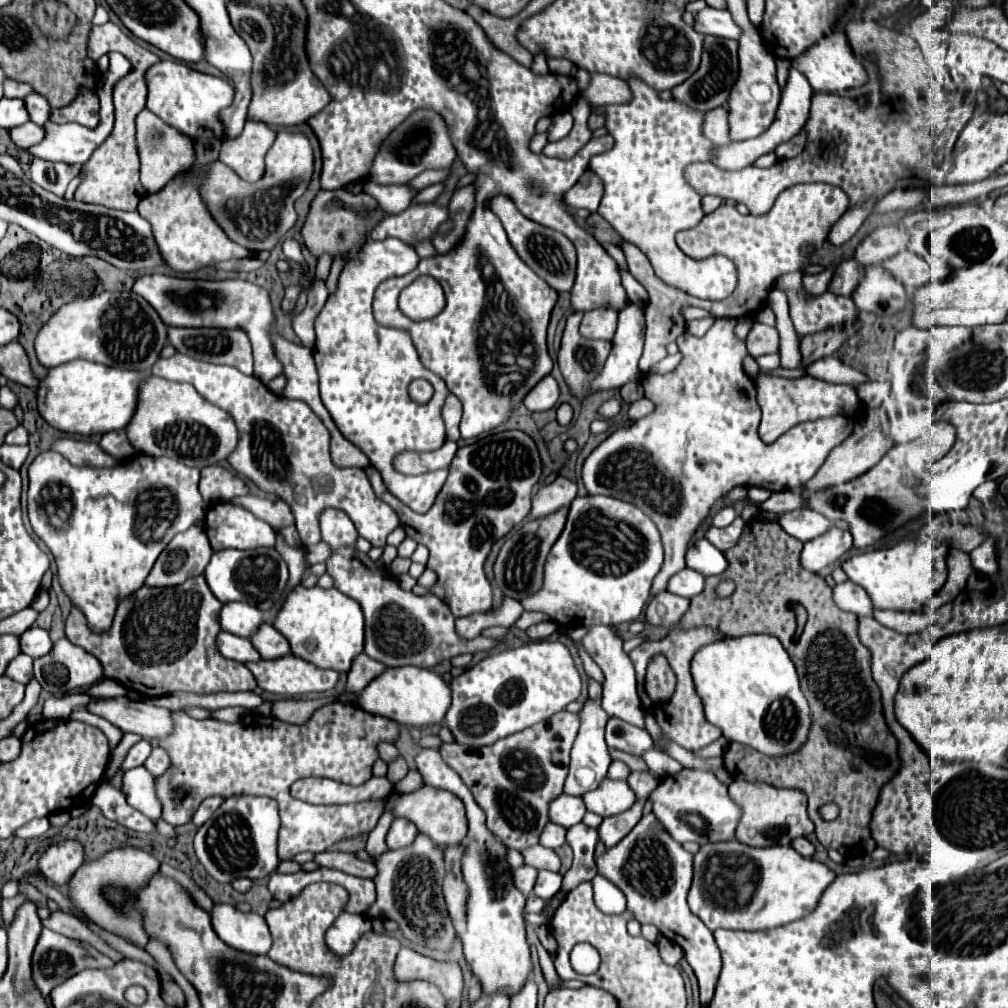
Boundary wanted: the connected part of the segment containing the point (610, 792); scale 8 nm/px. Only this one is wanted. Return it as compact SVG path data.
M605 778L605 782L601 782L597 790L591 790L583 798L587 810L603 818L629 810L635 804L635 800L637 796L625 780L611 780L611 778Z

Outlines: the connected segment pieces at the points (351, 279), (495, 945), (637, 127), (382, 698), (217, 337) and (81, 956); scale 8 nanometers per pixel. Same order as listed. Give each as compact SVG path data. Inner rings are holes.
M387 238L381 242L367 240L361 256L343 268L343 272L339 276L337 292L327 300L325 308L321 310L321 314L315 320L317 342L315 342L313 350L315 350L317 372L319 372L319 384L321 384L321 400L323 400L325 408L329 410L333 422L341 430L341 434L349 442L353 442L363 454L367 454L371 466L375 466L379 470L387 490L393 492L395 498L399 498L403 504L407 504L415 512L427 512L433 506L437 492L445 484L448 470L442 471L442 473L432 473L432 476L405 476L405 474L399 474L393 470L391 460L403 450L437 450L443 446L445 422L443 422L441 410L443 410L443 404L445 404L449 390L447 390L447 384L437 374L429 372L421 364L409 334L399 328L379 326L373 318L373 310L371 310L373 294L375 294L377 286L387 278L409 274L413 268L417 268L417 264L419 264L417 252L397 238ZM415 378L425 378L435 388L435 394L427 404L417 404L407 394L407 386Z
M433 748L419 750L415 762L425 784L457 794L467 808L469 832L465 840L467 850L463 854L461 870L469 886L469 902L467 902L467 930L461 934L461 942L469 970L479 980L483 994L493 994L501 988L505 990L505 994L513 996L517 994L517 990L521 990L521 986L525 986L525 980L531 978L533 960L531 960L529 944L525 940L525 920L523 920L525 896L515 888L511 880L511 868L505 858L507 848L487 830L483 810L477 806L469 788L463 784L457 772L443 762L439 750Z
M637 78L627 84L633 90L631 102L593 108L593 112L605 114L605 128L615 138L615 146L609 152L591 158L591 170L605 184L599 214L625 242L635 244L649 258L663 282L697 298L723 300L737 284L735 264L723 255L693 260L675 246L675 234L697 226L705 216L701 196L683 178L687 164L709 162L711 158L713 144L701 134L703 112L675 100L661 100L655 90Z
M403 666L403 668L385 668L383 674L373 678L365 690L359 692L357 704L377 716L391 718L405 726L427 726L441 724L451 704L449 684L433 670Z
M169 328L169 344L181 352L189 354L191 358L213 362L213 364L227 364L243 374L253 374L253 354L249 338L243 330L219 330L219 328Z
M43 928L41 932L41 940L35 946L33 952L33 966L31 966L31 974L33 974L33 984L41 990L41 996L47 998L49 992L59 986L61 982L65 982L67 978L71 978L73 974L85 970L85 968L111 968L113 960L103 956L101 952L97 952L93 946L79 942L79 940L71 940L67 936L61 936L57 932L51 932L47 928Z

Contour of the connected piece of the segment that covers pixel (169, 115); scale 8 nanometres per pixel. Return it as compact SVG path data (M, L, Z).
M161 60L147 70L147 90L147 108L185 136L193 140L219 140L223 136L223 126L217 120L217 112L227 108L233 100L233 86L225 78L197 72L185 62Z

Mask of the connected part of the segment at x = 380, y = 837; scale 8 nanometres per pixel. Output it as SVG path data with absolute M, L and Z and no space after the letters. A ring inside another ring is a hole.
M387 810L387 812L379 818L375 830L373 830L373 832L369 834L369 838L367 838L367 846L365 846L365 850L367 850L369 856L371 856L371 854L381 854L381 852L387 850L385 834L387 834L391 822L393 822L393 814L389 814L389 810Z

